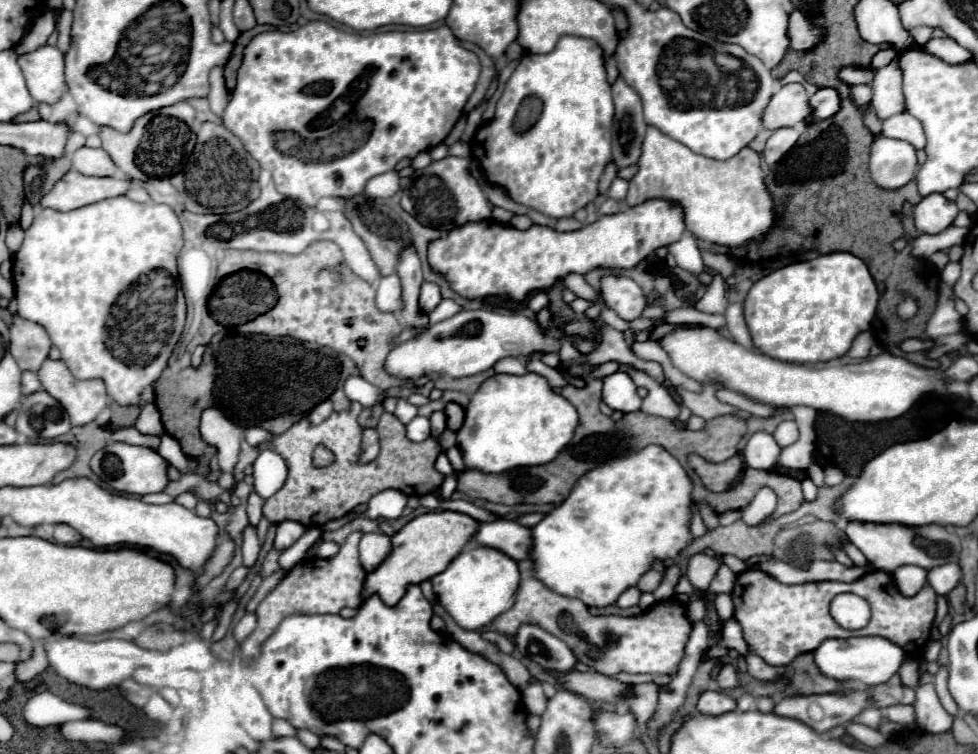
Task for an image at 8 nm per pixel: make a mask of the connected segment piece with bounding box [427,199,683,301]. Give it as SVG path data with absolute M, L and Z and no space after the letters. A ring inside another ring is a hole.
M653 199L615 215L601 215L595 223L567 233L541 225L519 231L495 219L471 221L453 227L445 237L433 239L427 247L427 261L461 297L483 299L487 295L507 295L513 301L525 301L531 293L549 289L557 279L563 279L569 273L585 275L595 267L635 267L655 249L679 241L681 235L681 207L663 199Z

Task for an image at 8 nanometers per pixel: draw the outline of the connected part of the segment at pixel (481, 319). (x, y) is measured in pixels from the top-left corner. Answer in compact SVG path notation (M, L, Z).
M459 311L457 315L429 327L421 335L395 345L387 359L385 371L399 379L417 381L419 377L469 377L493 367L495 361L503 357L519 357L529 353L557 351L561 329L555 329L547 335L541 333L537 321L527 319L525 315L511 313L499 315L493 311Z

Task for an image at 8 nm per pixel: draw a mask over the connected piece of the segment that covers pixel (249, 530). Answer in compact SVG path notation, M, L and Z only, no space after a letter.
M247 525L243 529L243 543L241 543L241 551L243 551L243 559L245 559L247 567L255 565L259 549L261 549L261 545L259 545L259 539L257 539L257 531L255 531L253 525Z

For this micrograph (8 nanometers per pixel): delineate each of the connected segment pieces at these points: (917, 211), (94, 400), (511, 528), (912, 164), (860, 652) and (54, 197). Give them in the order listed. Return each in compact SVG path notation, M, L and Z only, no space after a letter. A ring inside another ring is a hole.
M931 193L931 195L923 197L913 209L915 227L921 233L933 235L933 233L947 229L953 223L953 219L957 217L957 213L959 213L959 209L957 209L955 201L949 201L941 193Z
M45 359L41 369L37 371L37 375L39 375L43 389L63 405L63 409L71 417L71 425L87 425L87 423L95 421L95 417L107 407L105 383L101 379L87 379L87 381L75 379L63 361Z
M509 519L481 523L473 541L477 541L479 545L501 549L515 561L527 559L531 555L531 547L533 547L531 527L525 527L525 525L521 525L517 521L509 521Z
M877 135L871 145L869 173L883 189L899 189L915 175L917 157L907 141Z
M855 637L855 639L827 639L813 651L819 671L831 679L851 679L863 685L887 683L907 661L907 651L883 637Z
M69 171L55 183L49 195L43 197L43 207L51 207L57 211L79 209L103 199L119 197L129 191L131 183L115 177L87 177L77 171Z

